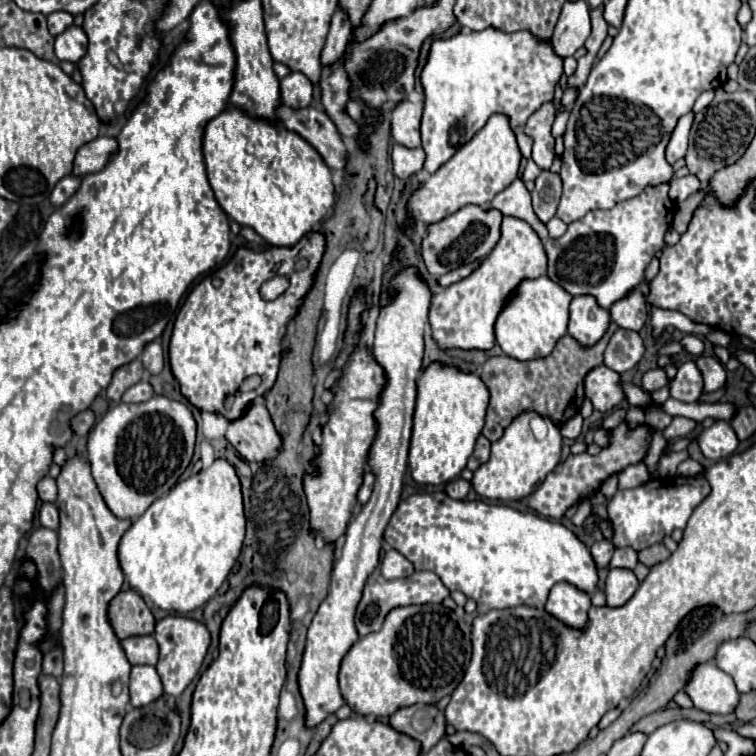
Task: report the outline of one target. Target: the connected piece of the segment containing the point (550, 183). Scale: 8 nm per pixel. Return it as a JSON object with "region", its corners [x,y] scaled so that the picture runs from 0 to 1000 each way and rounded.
{"region":[[[717,228],[709,238],[709,249],[704,251],[704,272],[717,296],[725,296],[728,288],[735,286],[735,275],[743,257],[743,241],[738,230]]]}

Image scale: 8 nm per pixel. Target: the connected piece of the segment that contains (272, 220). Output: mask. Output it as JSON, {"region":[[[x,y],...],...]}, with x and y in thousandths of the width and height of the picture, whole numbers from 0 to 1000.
{"region":[[[307,140],[272,167],[270,214],[278,246],[294,278],[317,299],[333,302],[357,325],[389,325],[407,307],[421,304],[434,286],[434,278],[444,270],[439,228],[429,217],[426,206],[399,180],[392,180],[378,169],[360,169],[360,164],[349,164],[349,159],[328,159],[323,148]]]}

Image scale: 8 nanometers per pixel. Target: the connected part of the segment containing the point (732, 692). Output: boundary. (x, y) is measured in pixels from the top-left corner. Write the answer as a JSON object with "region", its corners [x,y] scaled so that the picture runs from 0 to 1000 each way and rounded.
{"region":[[[939,876],[921,884],[921,894],[915,894],[905,913],[915,923],[918,934],[937,944],[966,944],[979,929],[968,894]]]}

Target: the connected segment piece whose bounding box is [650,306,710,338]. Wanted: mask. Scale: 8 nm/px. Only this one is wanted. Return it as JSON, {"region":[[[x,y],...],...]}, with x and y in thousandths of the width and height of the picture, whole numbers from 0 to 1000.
{"region":[[[862,405],[862,423],[860,423],[860,429],[862,429],[862,444],[865,447],[873,447],[876,439],[881,437],[881,431],[892,431],[892,434],[907,439],[907,442],[921,442],[921,444],[931,444],[939,437],[934,429],[915,426],[902,413],[878,410],[878,407],[868,407],[868,405]]]}

